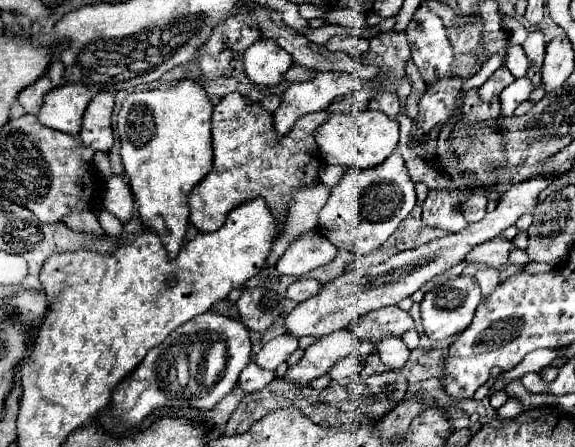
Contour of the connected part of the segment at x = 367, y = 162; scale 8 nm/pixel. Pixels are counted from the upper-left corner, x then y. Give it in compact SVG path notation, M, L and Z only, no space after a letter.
M360 110L348 114L330 114L330 118L316 128L316 144L326 164L340 164L344 168L370 168L384 162L398 146L400 126L396 120L376 110Z

